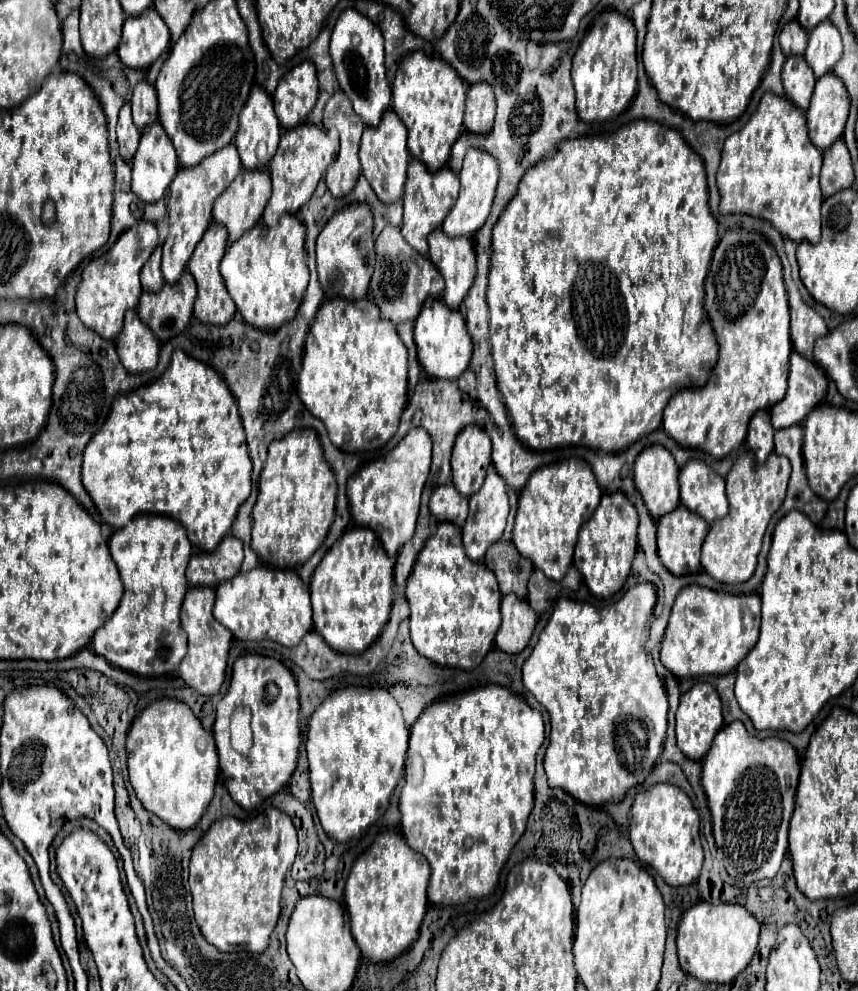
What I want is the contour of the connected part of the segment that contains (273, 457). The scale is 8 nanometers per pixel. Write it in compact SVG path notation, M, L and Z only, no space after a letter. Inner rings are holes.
M312 428L292 430L282 438L272 440L268 446L268 458L264 462L260 482L258 482L258 500L254 504L254 526L252 526L252 548L268 564L276 568L298 568L302 566L324 542L326 532L334 520L336 506L336 480L330 464L324 458L322 444L318 434Z

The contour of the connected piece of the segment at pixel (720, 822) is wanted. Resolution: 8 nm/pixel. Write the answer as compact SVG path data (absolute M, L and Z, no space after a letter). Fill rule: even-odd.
M740 720L724 726L716 734L708 754L702 760L702 786L712 814L716 846L722 850L726 870L732 878L750 884L764 878L770 880L780 870L780 864L788 852L788 824L794 810L794 794L798 778L800 778L800 758L788 740L776 736L764 740L754 738L746 732L746 726Z

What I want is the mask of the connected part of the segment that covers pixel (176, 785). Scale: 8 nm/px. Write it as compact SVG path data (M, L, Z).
M176 698L154 700L134 718L126 736L126 752L128 752L130 784L136 792L136 798L142 802L142 806L176 830L192 828L202 818L204 810L208 808L214 796L214 786L216 786L220 768L218 768L214 736L212 732L204 730L202 722L194 716L190 706Z

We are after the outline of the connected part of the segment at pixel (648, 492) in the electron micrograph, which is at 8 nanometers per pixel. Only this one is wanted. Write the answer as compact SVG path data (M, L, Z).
M660 444L648 446L638 454L634 462L634 482L654 518L668 514L680 504L678 466L670 450Z

